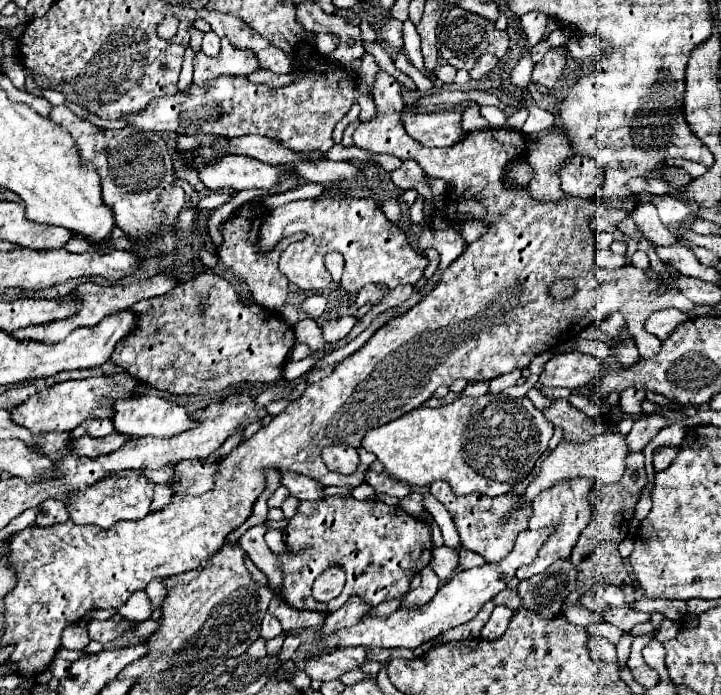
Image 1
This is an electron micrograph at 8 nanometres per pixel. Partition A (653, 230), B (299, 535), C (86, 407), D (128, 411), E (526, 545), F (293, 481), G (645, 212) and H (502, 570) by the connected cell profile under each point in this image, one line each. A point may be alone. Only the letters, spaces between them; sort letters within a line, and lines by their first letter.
A G
B
C
D
E H
F

